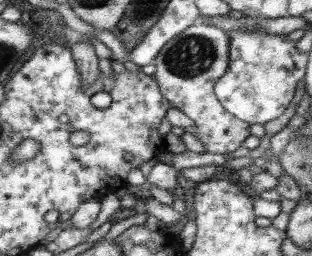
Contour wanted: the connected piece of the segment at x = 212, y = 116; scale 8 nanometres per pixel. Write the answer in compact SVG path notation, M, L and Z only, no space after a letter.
M200 22L192 25L174 40L163 46L153 62L155 81L172 107L178 108L194 120L194 135L210 154L227 155L242 146L250 135L249 122L236 118L215 94L215 85L230 68L231 35L220 27Z

